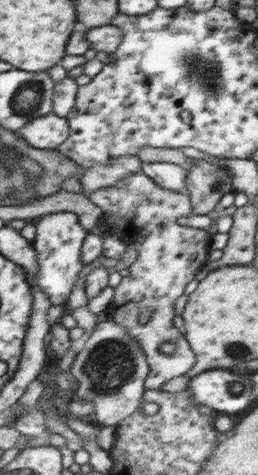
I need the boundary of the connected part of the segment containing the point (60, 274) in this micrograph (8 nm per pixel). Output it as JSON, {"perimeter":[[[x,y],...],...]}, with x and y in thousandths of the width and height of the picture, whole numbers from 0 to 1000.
{"perimeter":[[[209,446],[151,461],[128,505],[147,541],[147,562],[155,562],[140,596],[194,625],[202,642],[256,648],[256,638],[279,621],[279,608],[295,604],[310,575],[326,566],[322,516],[337,495],[337,484],[314,472],[306,453],[287,446]]]}

